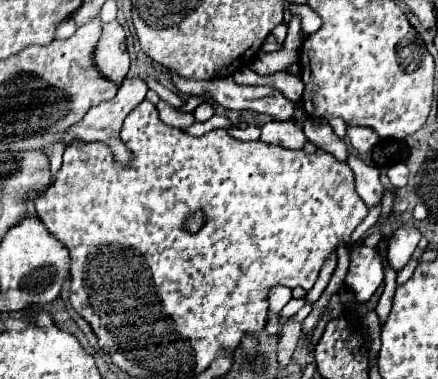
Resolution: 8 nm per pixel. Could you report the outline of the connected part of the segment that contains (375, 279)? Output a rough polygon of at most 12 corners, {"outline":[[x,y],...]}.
{"outline":[[377,249],[351,251],[345,285],[367,301],[383,281]]}

